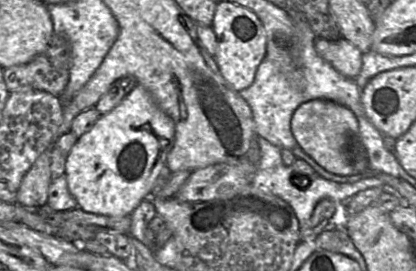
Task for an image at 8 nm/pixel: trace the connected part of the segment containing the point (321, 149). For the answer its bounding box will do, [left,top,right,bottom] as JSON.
[291,99,366,176]

